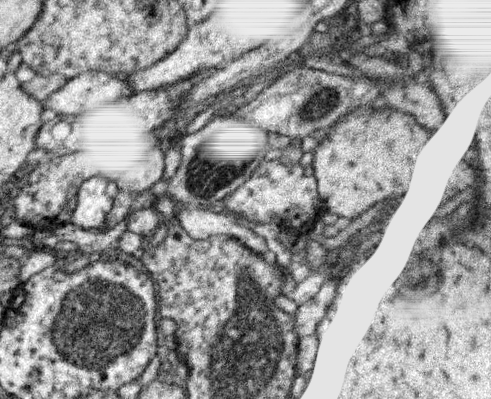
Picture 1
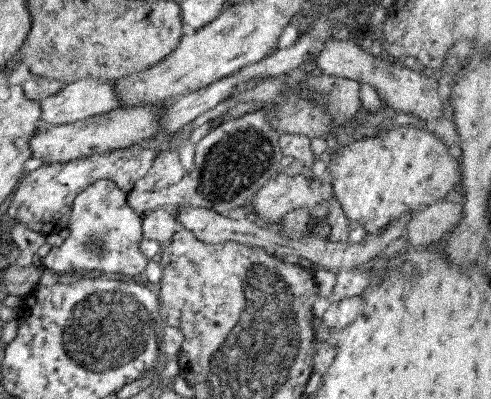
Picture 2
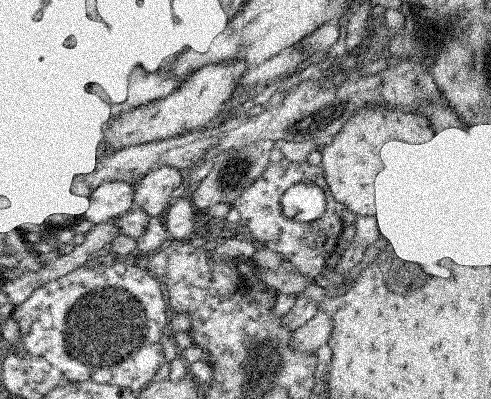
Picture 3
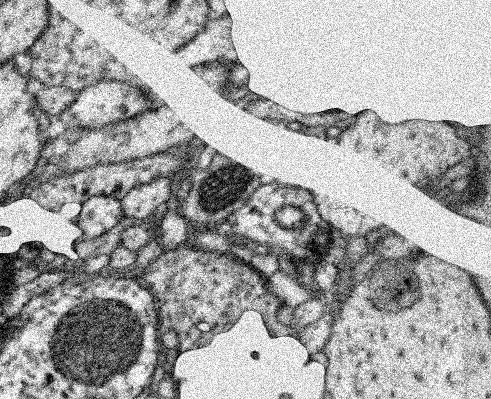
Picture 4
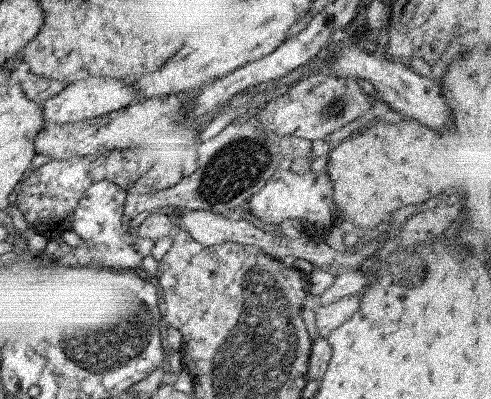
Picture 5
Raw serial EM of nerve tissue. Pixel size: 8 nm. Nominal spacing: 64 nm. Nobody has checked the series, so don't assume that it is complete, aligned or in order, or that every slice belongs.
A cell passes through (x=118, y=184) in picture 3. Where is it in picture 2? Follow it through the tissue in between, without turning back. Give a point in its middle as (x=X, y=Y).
(x=105, y=239)

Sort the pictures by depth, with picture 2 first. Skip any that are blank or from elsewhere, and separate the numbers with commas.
2, 5, 1, 4, 3

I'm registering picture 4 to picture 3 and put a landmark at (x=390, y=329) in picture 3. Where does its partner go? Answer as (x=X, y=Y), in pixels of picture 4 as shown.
(x=380, y=345)

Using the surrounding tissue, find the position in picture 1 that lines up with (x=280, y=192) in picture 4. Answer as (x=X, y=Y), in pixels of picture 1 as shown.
(x=279, y=166)

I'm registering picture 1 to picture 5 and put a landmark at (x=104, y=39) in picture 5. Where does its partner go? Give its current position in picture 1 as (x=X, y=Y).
(x=96, y=35)

